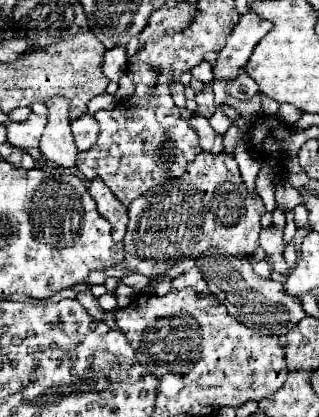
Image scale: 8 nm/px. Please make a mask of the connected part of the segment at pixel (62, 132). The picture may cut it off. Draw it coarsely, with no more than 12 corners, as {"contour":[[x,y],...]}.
{"contour":[[46,101],[48,125],[40,151],[60,167],[72,169],[76,145],[70,131],[70,103]]}

